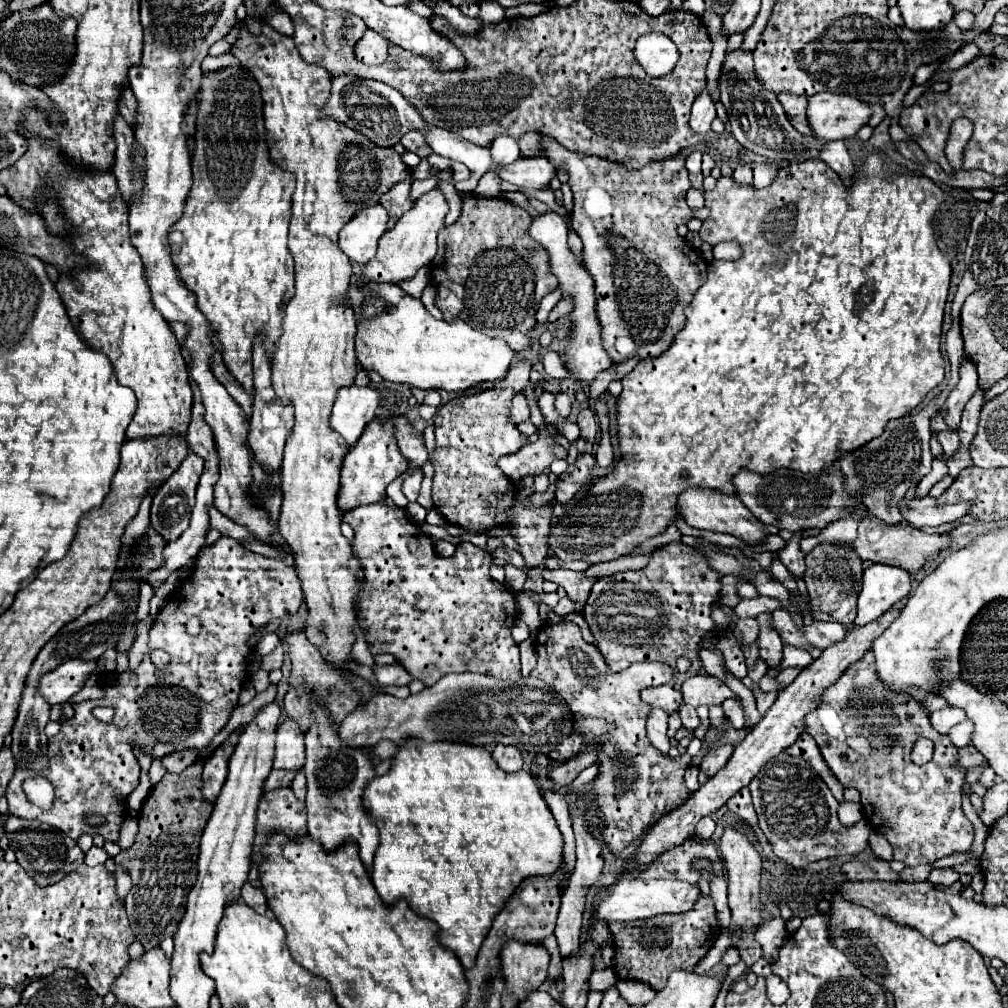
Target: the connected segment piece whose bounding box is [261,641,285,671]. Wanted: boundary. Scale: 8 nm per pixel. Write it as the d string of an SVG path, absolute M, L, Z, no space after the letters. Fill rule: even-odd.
M281 641L281 643L275 647L273 653L269 653L269 655L265 655L265 657L261 659L261 667L263 667L265 671L277 669L277 667L281 667L283 657L285 657L285 647L283 647L283 641Z

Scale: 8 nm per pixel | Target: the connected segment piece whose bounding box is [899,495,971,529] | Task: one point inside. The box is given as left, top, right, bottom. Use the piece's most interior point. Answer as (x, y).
(925, 512)

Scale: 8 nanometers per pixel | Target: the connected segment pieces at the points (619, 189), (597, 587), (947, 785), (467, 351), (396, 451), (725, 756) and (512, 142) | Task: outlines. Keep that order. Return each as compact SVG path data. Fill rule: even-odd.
M541 135L541 145L545 157L555 165L555 169L565 169L569 175L569 185L575 195L571 227L583 241L583 265L595 279L597 315L603 325L603 347L611 355L613 363L623 363L631 357L653 359L663 355L673 345L675 335L685 327L683 309L705 283L703 271L707 279L705 259L675 231L679 223L693 219L691 209L685 203L685 193L691 187L685 157L677 153L663 161L651 161L639 169L627 169L625 165L595 155L581 155L563 149L563 145L555 143L555 139L547 135Z
M675 541L655 549L645 569L601 577L593 585L583 615L607 667L611 671L623 671L633 663L661 661L675 671L669 683L641 691L641 699L651 707L661 707L665 713L677 711L681 705L681 683L701 667L697 649L701 635L715 629L711 605L717 603L721 591L719 577L721 575L715 573L695 549ZM633 641L647 641L647 645ZM677 657L687 657L691 661L687 673L677 671Z
M867 651L855 665L847 667L843 675L821 693L819 705L805 717L805 731L817 741L825 763L839 779L839 783L861 793L863 817L877 833L881 833L891 843L895 861L903 861L907 867L915 867L921 863L933 863L955 851L967 851L971 847L973 825L961 809L961 787L965 783L965 771L957 767L959 749L949 741L947 735L939 735L937 731L933 731L929 713L919 701L903 695L897 697L877 681L873 651ZM897 737L901 737L901 745L889 745L889 741ZM919 737L931 739L935 743L935 753L927 765L913 767L909 751Z
M399 285L373 287L375 293L385 297L387 311L365 321L359 315L363 289L349 289L349 301L357 313L355 353L365 369L377 371L385 381L391 383L407 383L419 389L441 389L447 393L459 393L479 383L495 383L507 375L513 349L505 341L491 339L459 319L435 319L425 309L421 299L405 295Z
M387 391L383 395L383 403L387 407L385 417L375 417L371 423L367 423L361 439L349 449L349 453L343 459L341 467L341 487L339 487L339 507L349 511L357 505L369 505L379 503L385 497L385 487L399 477L407 469L407 457L401 453L395 437L395 407L401 403L401 395L397 391Z
M723 745L723 747L715 747L715 749L711 749L705 757L703 757L703 761L701 761L701 765L699 765L699 769L705 773L705 775L709 775L709 777L713 777L727 761L729 761L729 757L731 757L731 753L733 753L733 745Z
M507 135L497 137L491 143L491 155L493 155L493 161L499 165L509 165L509 163L517 161L521 157L517 137L507 137Z

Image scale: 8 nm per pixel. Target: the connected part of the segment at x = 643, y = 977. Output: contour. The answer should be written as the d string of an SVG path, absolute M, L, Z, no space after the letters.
M699 895L697 903L687 913L655 915L643 921L609 923L613 941L625 941L625 953L617 949L613 959L615 975L623 981L643 981L651 989L661 991L667 977L675 969L693 971L693 967L707 955L715 941L715 903L709 895Z

